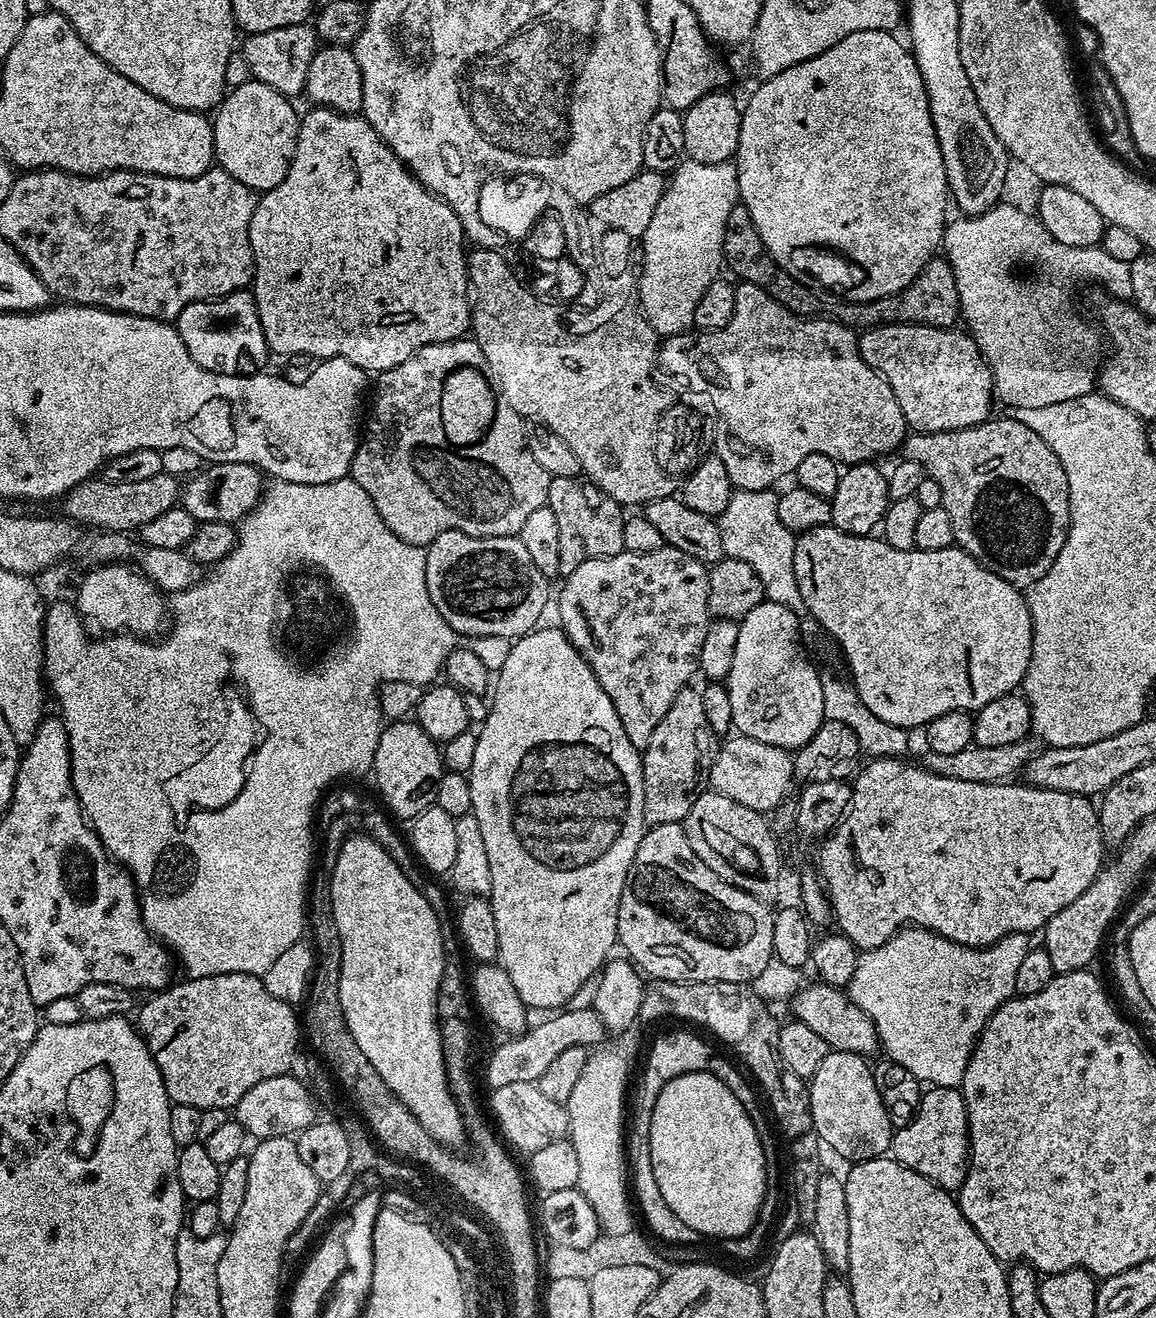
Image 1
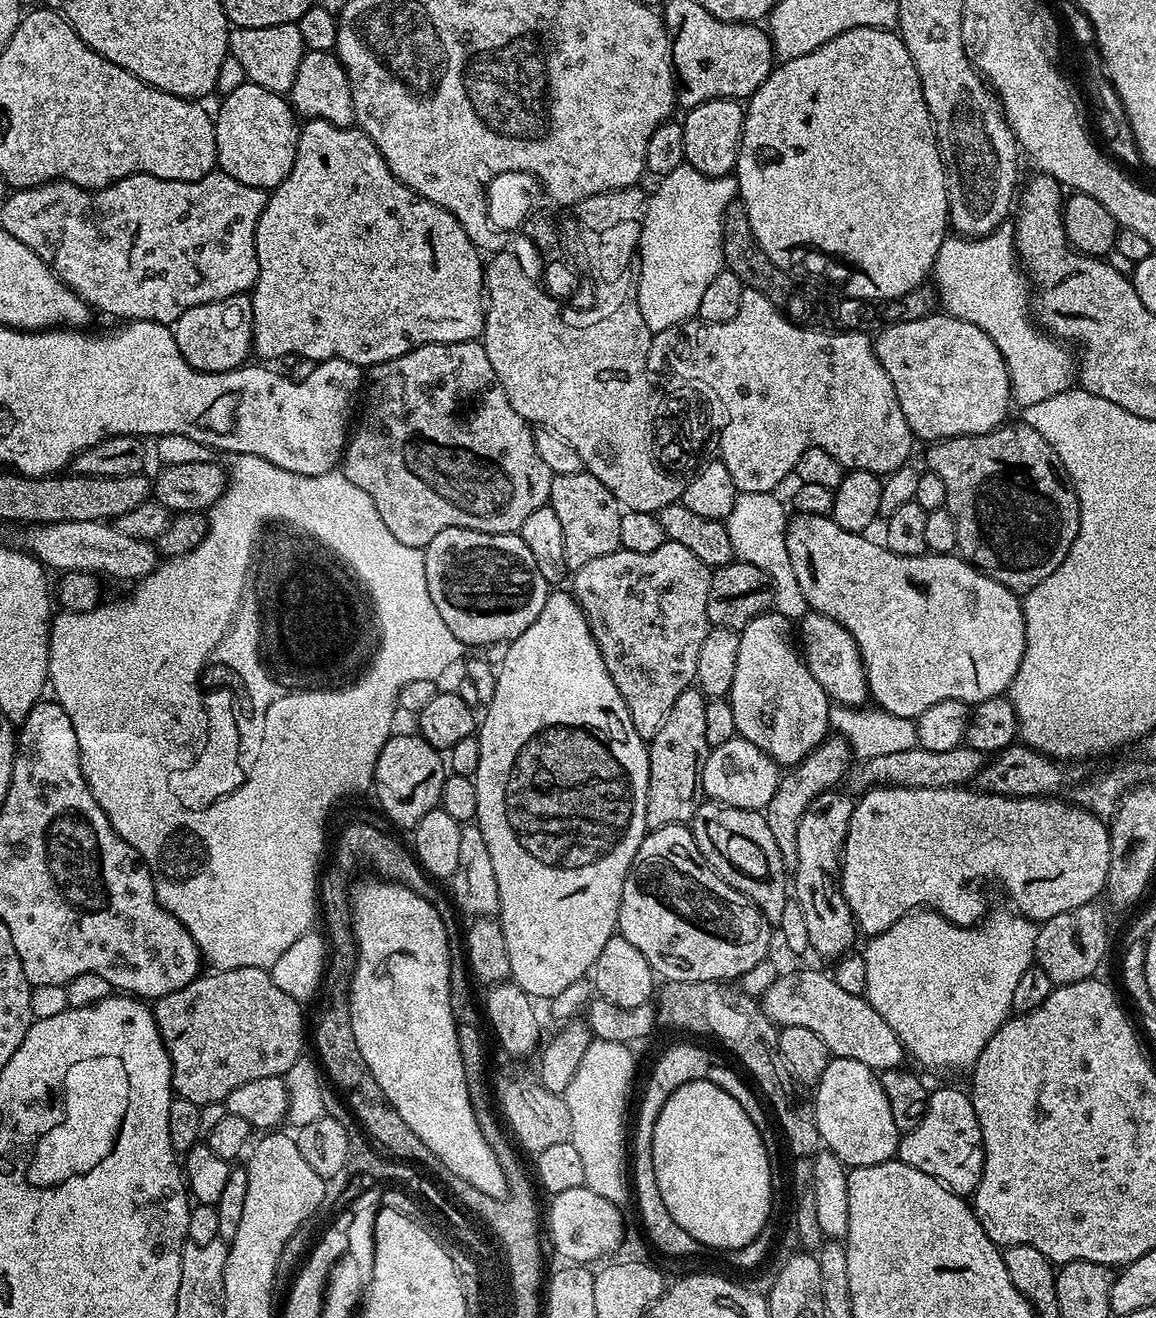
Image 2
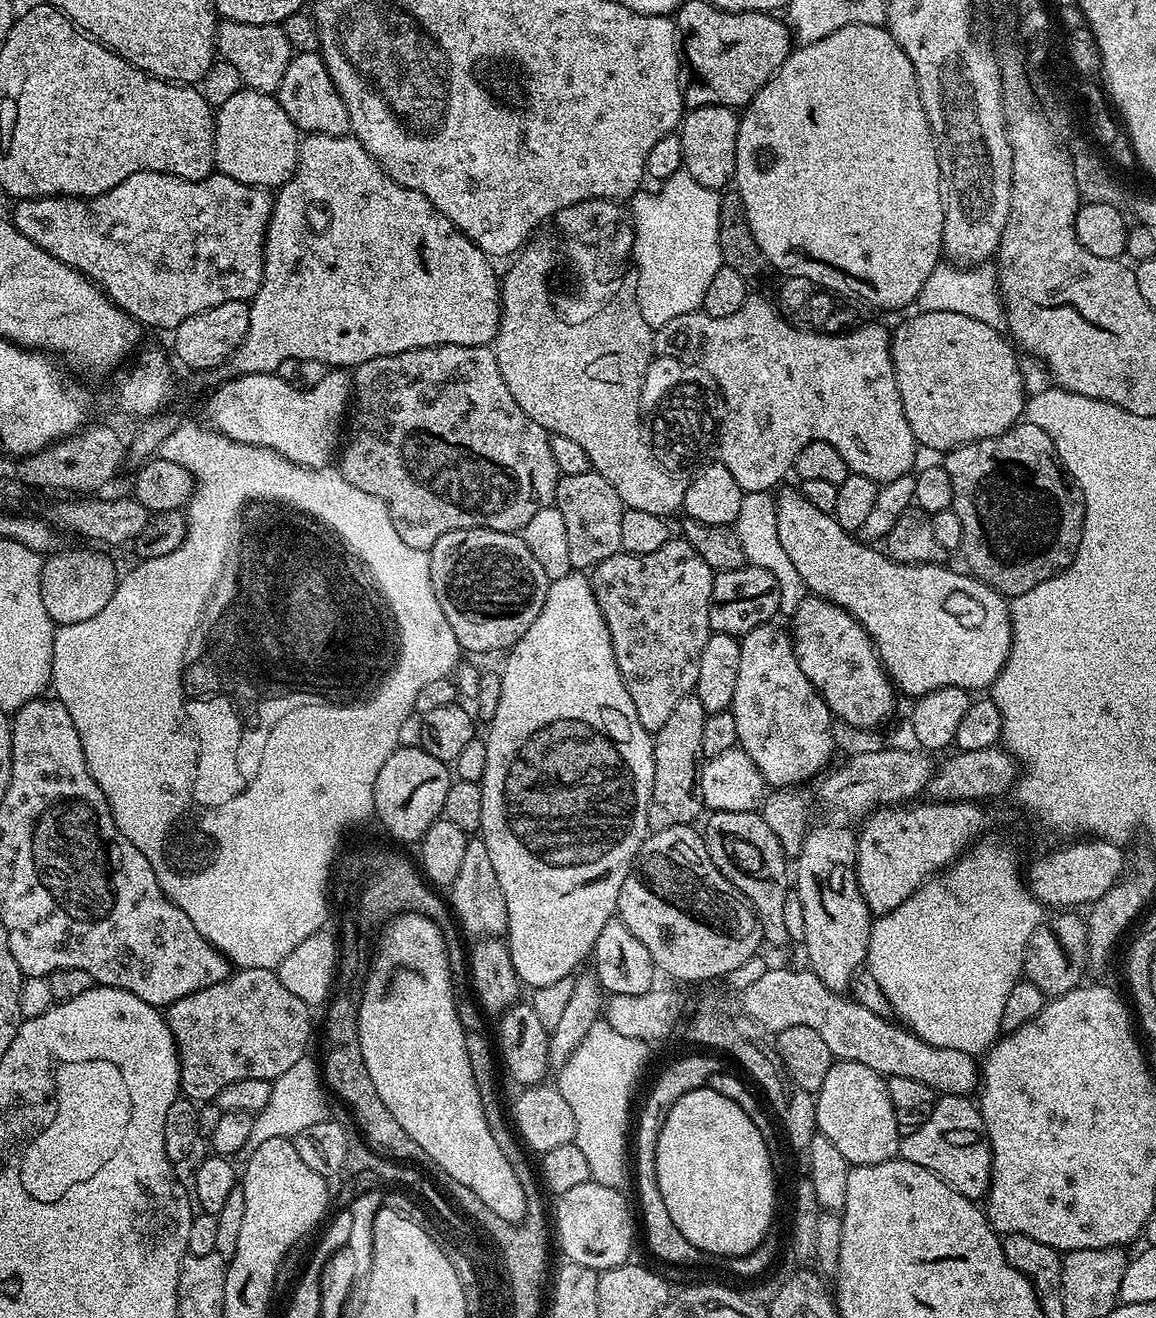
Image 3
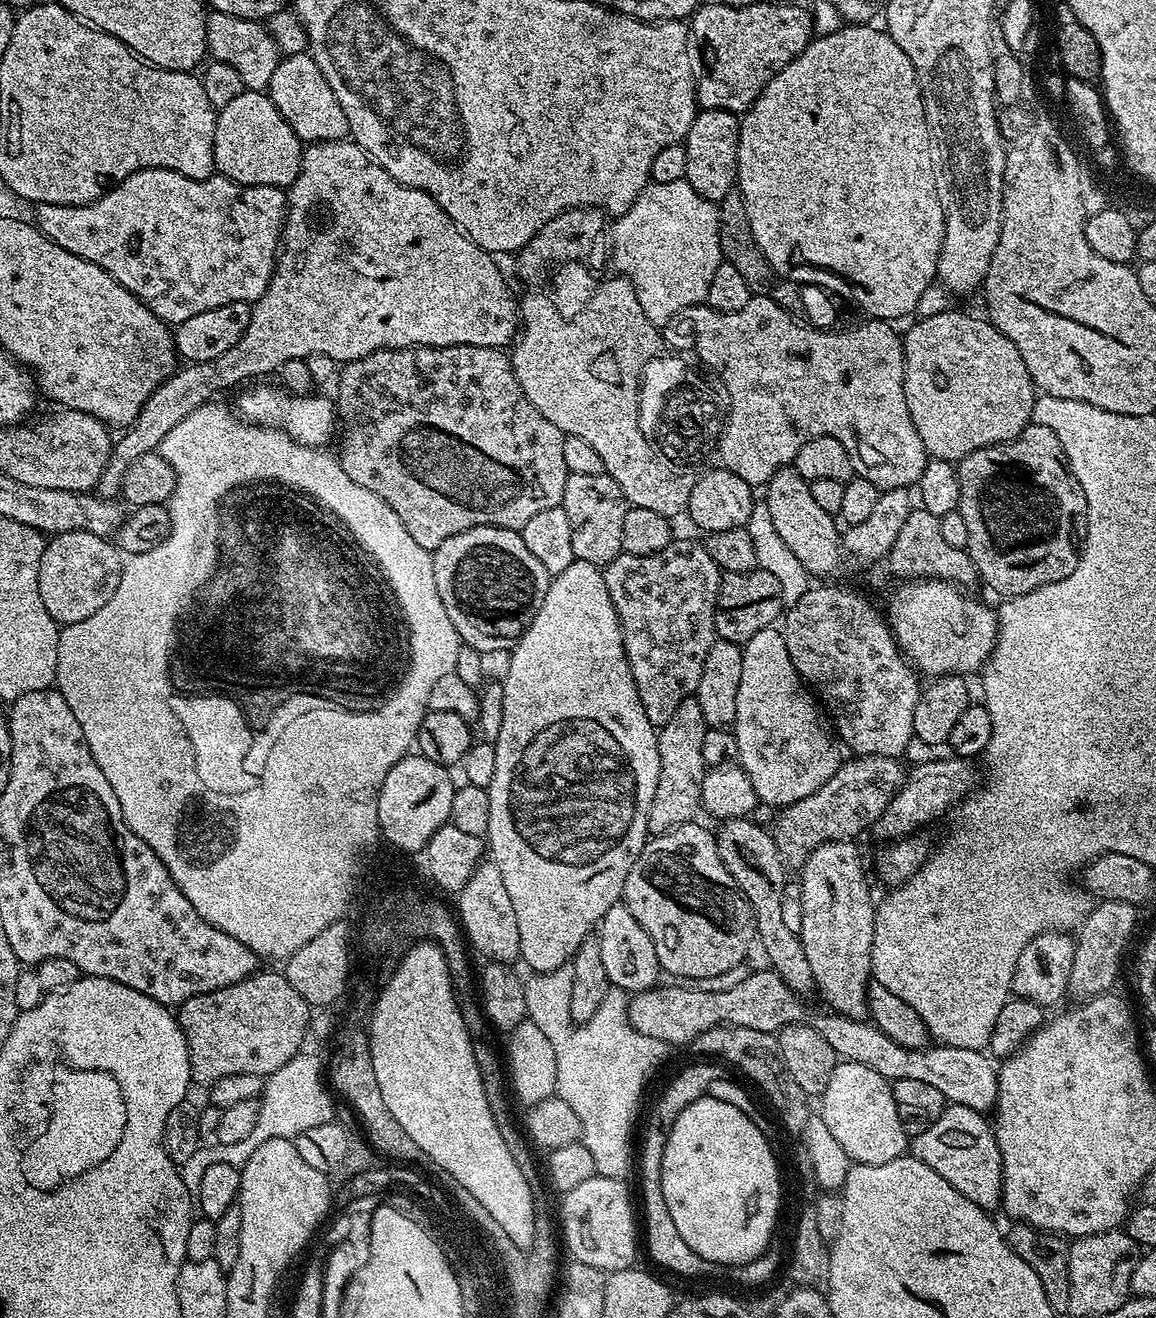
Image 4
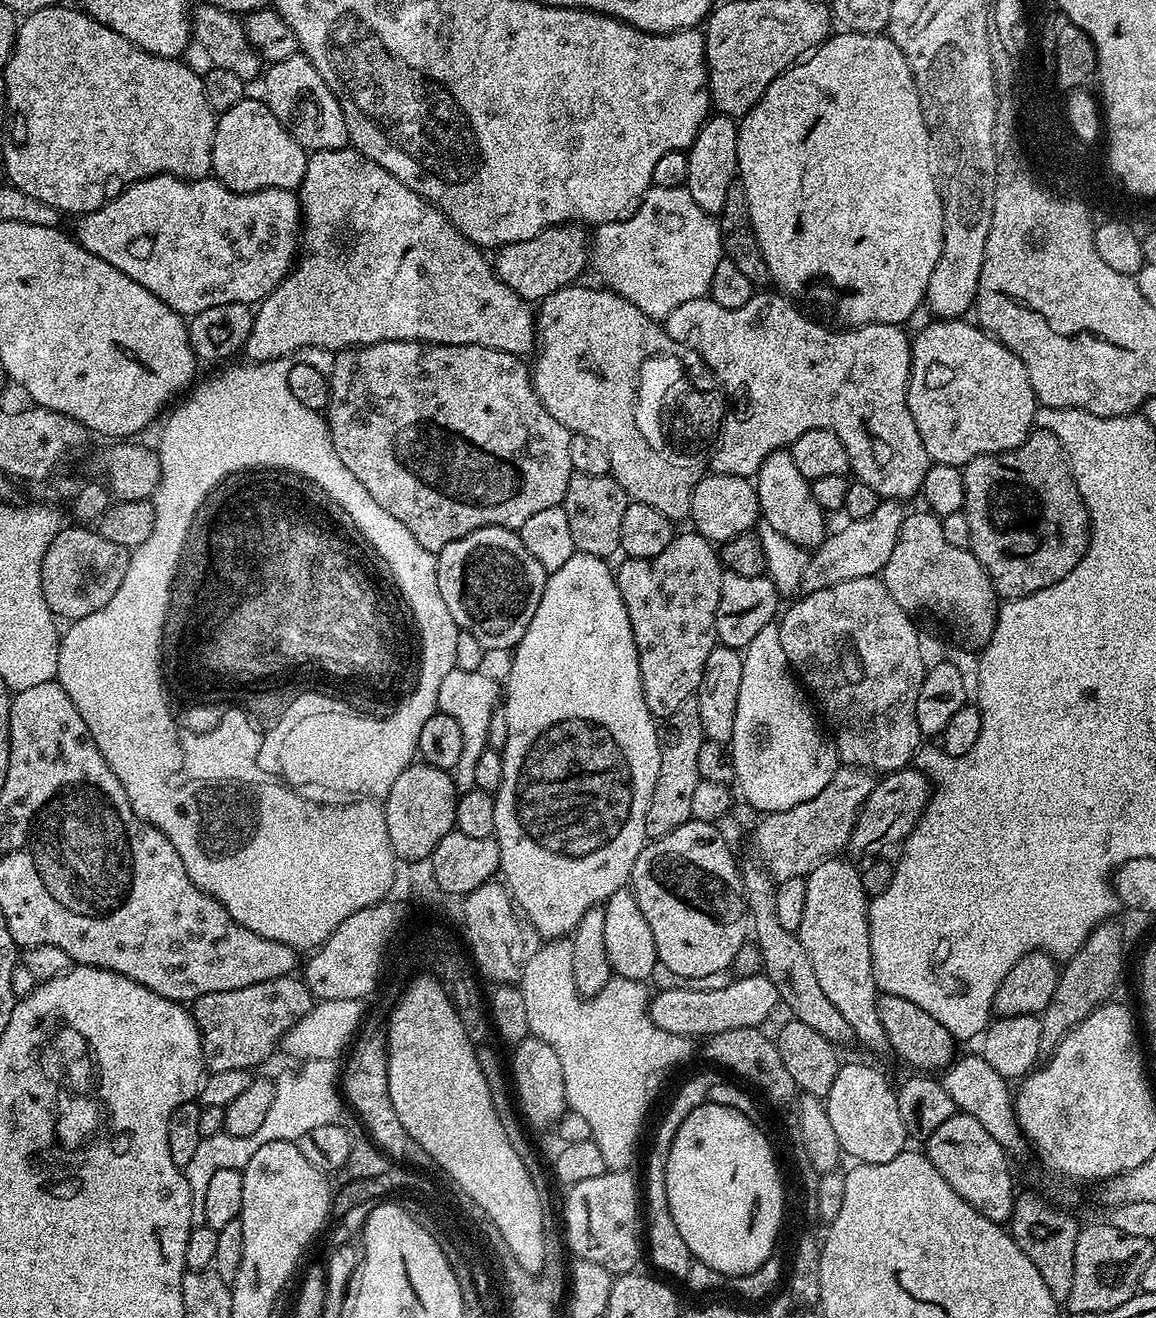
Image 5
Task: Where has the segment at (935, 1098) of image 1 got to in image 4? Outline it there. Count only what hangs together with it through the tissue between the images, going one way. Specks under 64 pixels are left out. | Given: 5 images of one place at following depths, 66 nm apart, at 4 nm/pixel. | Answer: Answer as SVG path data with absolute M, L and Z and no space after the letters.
M948 1104L942 1115L933 1124L926 1126L926 1130L922 1130L922 1134L911 1137L910 1154L915 1160L926 1162L926 1166L930 1166L930 1170L942 1174L942 1178L946 1178L946 1182L950 1182L950 1186L954 1186L954 1190L958 1190L958 1194L970 1198L970 1202L974 1202L980 1208L993 1210L992 1208L1001 1207L1002 1154L996 1141L993 1125L985 1113L970 1110L970 1106Z

